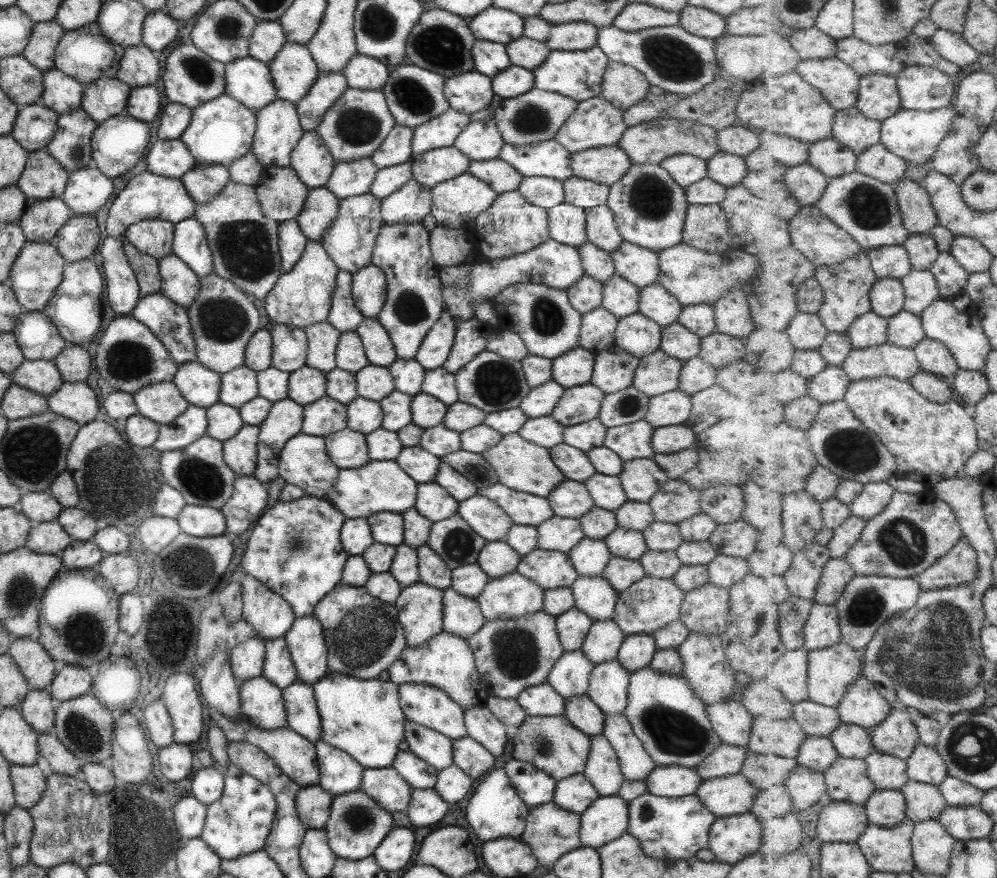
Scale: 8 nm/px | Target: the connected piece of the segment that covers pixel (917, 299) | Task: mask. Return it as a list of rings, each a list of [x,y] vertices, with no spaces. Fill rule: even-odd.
[[[913,269],[900,281],[904,284],[906,291],[904,310],[911,311],[919,316],[942,297],[938,279],[930,270]]]

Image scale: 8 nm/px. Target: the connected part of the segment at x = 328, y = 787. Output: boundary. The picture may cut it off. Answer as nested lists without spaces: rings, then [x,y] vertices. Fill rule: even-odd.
[[[321,740],[314,743],[319,769],[317,785],[332,797],[360,791],[364,768],[347,753]]]

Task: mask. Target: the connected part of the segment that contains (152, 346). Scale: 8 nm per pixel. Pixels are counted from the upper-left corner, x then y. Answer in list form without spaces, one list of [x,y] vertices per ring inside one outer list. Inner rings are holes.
[[[130,315],[111,320],[96,348],[95,366],[100,378],[124,393],[133,394],[150,382],[172,382],[178,367],[155,335]]]

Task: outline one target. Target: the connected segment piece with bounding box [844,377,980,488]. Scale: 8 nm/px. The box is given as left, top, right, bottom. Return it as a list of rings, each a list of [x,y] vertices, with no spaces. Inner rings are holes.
[[[875,377],[852,381],[844,398],[855,416],[874,430],[881,442],[887,446],[898,461],[899,478],[922,482],[927,488],[933,488],[938,482],[961,475],[966,470],[967,461],[979,449],[979,436],[973,416],[967,415],[965,404],[958,398],[951,402],[938,403],[925,398],[910,381],[893,377]]]

